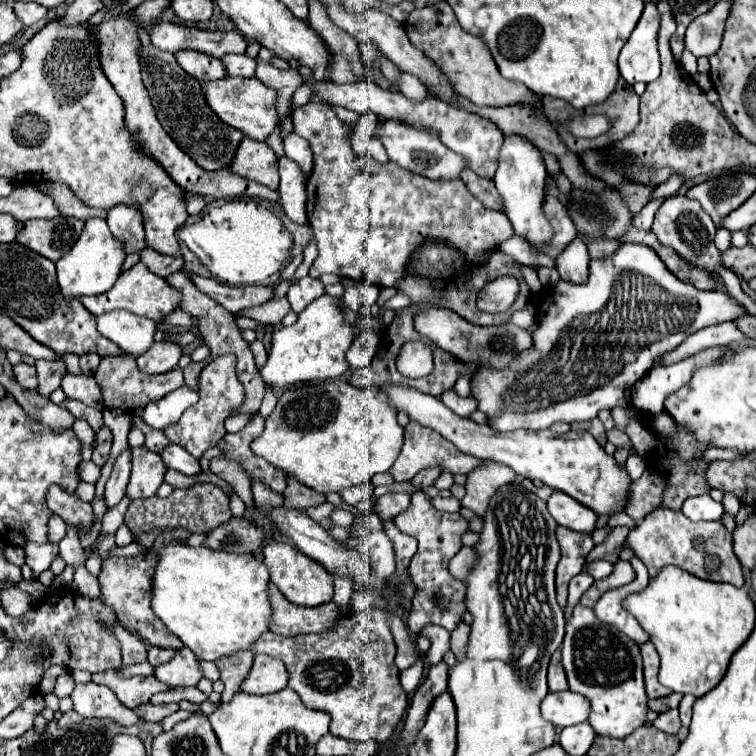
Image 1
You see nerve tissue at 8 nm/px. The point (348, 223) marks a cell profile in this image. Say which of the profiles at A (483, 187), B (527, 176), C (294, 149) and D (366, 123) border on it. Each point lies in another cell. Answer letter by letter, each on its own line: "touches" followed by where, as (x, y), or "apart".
A: touches (476, 199)
B: touches (508, 220)
C: touches (311, 149)
D: touches (353, 148)

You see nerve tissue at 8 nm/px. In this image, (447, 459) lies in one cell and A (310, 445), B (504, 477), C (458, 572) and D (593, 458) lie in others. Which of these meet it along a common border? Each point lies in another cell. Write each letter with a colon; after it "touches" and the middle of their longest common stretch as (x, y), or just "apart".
A: touches (399, 450)
B: touches (475, 468)
C: apart
D: touches (447, 439)

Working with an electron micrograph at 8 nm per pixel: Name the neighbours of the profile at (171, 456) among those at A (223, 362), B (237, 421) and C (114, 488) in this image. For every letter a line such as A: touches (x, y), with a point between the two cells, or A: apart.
A: touches (186, 450)
B: apart
C: apart

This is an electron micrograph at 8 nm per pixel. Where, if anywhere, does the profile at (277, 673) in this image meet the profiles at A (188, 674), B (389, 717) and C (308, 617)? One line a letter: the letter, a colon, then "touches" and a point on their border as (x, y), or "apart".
A: apart
B: touches (281, 661)
C: apart

